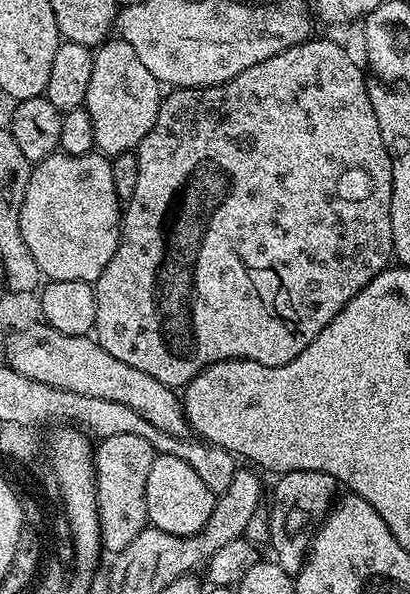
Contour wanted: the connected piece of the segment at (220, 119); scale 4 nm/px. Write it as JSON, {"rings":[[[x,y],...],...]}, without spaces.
{"rings":[[[314,37],[308,42],[301,42],[297,46],[287,48],[283,52],[271,56],[271,60],[263,60],[259,64],[255,64],[255,68],[247,68],[243,72],[239,72],[239,76],[235,76],[218,86],[173,88],[162,97],[161,107],[155,119],[154,127],[143,136],[135,149],[137,163],[139,164],[139,180],[135,184],[135,196],[127,199],[127,205],[123,210],[121,239],[115,248],[115,256],[111,256],[107,268],[103,268],[103,272],[97,277],[93,288],[95,292],[95,324],[93,325],[95,337],[99,345],[107,348],[107,352],[111,352],[111,356],[115,356],[115,360],[123,360],[123,364],[131,364],[131,368],[139,368],[139,372],[147,372],[147,376],[155,376],[155,380],[174,388],[188,386],[189,381],[201,370],[206,370],[207,367],[216,362],[231,360],[232,358],[242,358],[243,360],[251,360],[268,366],[282,366],[291,360],[295,360],[295,356],[299,356],[299,352],[303,352],[303,348],[307,348],[307,344],[311,344],[311,340],[315,340],[315,336],[319,336],[319,332],[323,332],[323,328],[327,328],[327,324],[331,324],[331,320],[335,320],[335,316],[339,316],[341,309],[375,275],[381,273],[382,270],[390,265],[391,259],[394,257],[393,233],[391,232],[393,165],[391,164],[391,156],[383,144],[383,135],[379,132],[379,120],[375,120],[375,108],[371,108],[369,82],[367,77],[365,78],[366,71],[364,69],[361,71],[357,67],[356,60],[339,43],[328,42],[325,38],[316,38]]]}

